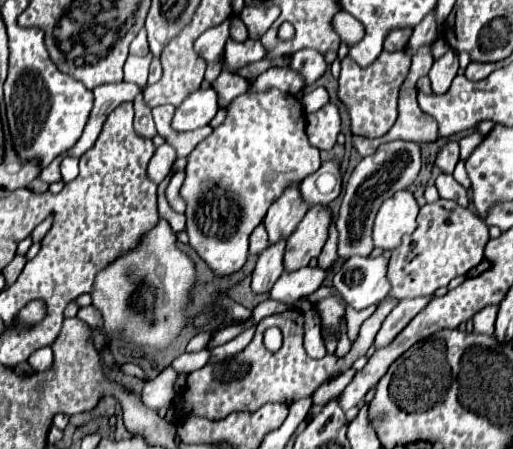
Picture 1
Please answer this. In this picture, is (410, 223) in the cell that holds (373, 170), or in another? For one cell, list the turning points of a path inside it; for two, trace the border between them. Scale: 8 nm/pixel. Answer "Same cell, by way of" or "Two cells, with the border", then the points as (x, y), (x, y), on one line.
Two cells, with the border (376, 247), (372, 239), (372, 229), (379, 208), (387, 198), (394, 196), (401, 190), (411, 188)

